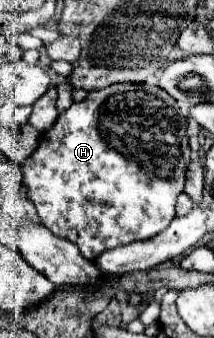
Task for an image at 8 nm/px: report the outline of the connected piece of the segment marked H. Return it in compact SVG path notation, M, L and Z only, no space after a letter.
M123 82L103 90L91 90L85 100L65 110L57 122L41 134L37 150L21 168L27 196L35 204L41 222L53 234L75 242L87 260L95 260L103 250L147 240L171 224L177 196L185 188L189 162L187 118L181 114L177 102L159 86Z

